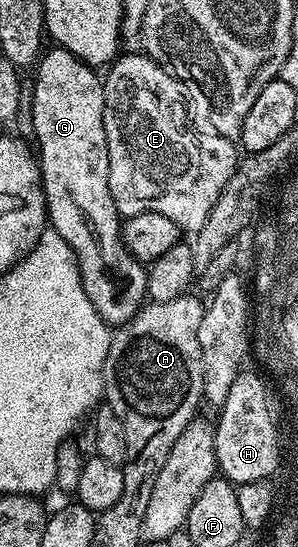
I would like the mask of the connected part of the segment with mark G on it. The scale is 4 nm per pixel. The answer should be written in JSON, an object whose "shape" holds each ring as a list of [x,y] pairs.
{"shape":[[[53,47],[48,53],[49,50],[36,66],[37,82],[33,85],[33,133],[37,136],[36,148],[39,150],[41,188],[45,190],[47,221],[73,248],[81,272],[83,291],[87,291],[87,299],[91,299],[95,311],[99,311],[106,325],[120,327],[133,319],[146,300],[147,269],[142,262],[133,258],[126,249],[125,242],[121,240],[123,218],[117,212],[115,199],[111,199],[107,139],[103,127],[105,86],[102,78],[93,74],[96,72],[90,66],[83,64],[67,50]]]}

